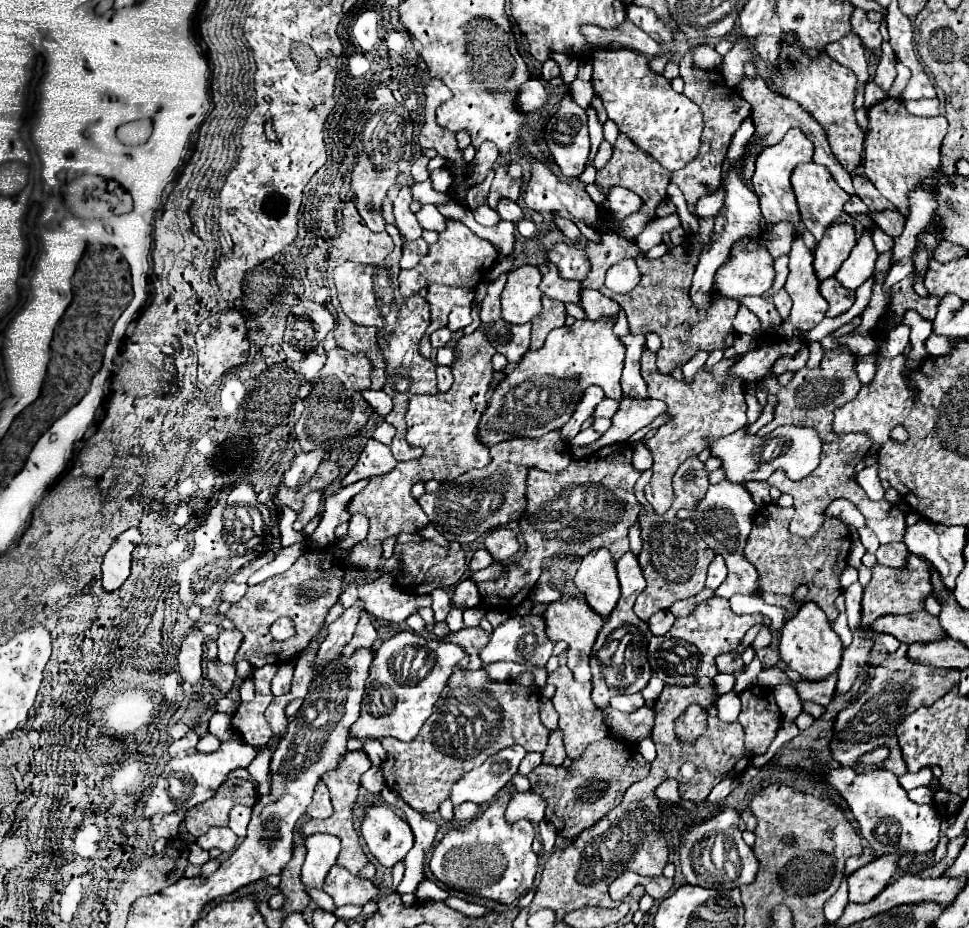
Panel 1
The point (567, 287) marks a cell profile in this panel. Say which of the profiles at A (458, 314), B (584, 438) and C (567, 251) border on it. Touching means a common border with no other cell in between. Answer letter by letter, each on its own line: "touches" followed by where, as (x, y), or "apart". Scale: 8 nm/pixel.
A: apart
B: apart
C: touches (560, 274)

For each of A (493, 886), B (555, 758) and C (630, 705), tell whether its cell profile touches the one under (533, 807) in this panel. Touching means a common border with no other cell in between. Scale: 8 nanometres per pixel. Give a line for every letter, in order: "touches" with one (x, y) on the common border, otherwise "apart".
A: touches (517, 821)
B: apart
C: apart

